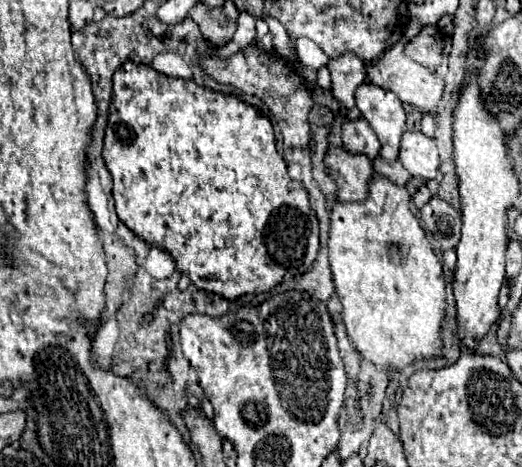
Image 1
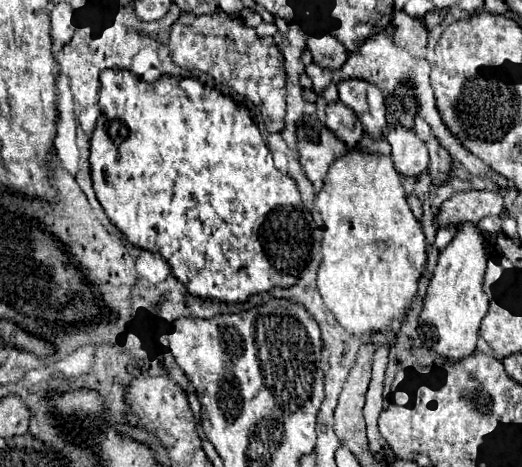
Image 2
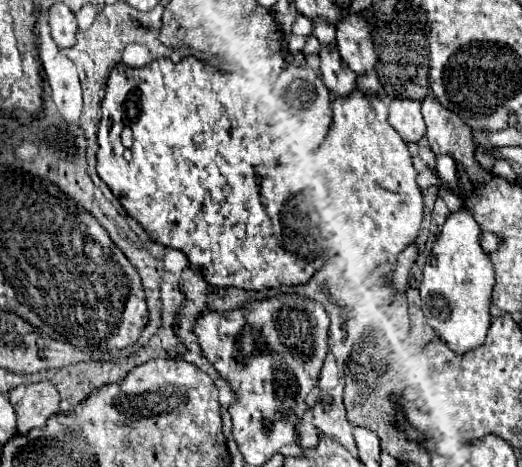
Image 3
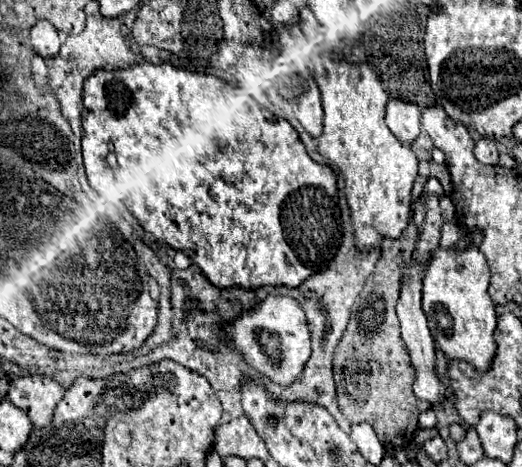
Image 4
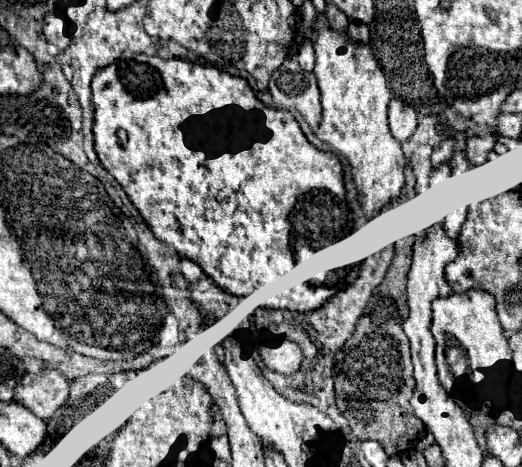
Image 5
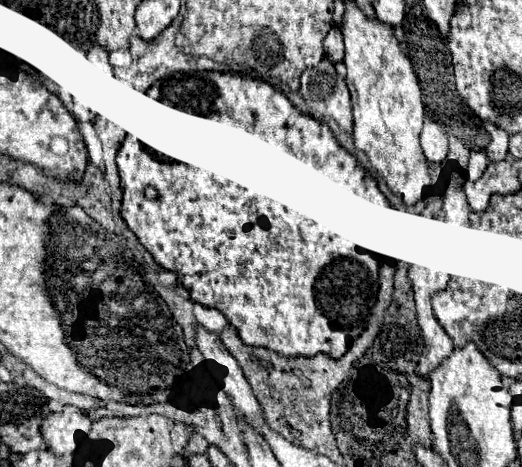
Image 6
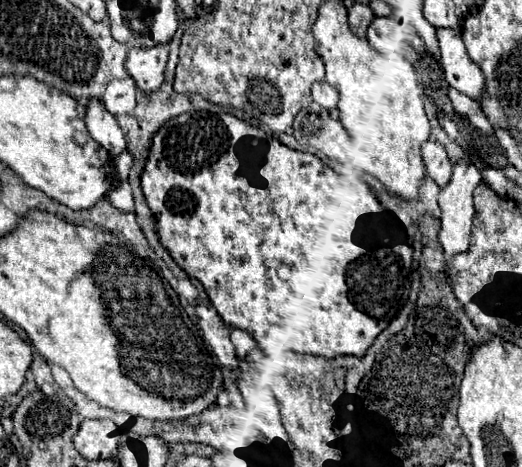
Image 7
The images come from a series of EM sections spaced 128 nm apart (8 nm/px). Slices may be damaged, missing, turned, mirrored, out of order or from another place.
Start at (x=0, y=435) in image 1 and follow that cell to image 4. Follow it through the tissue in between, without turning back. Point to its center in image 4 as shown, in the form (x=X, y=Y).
(x=38, y=397)

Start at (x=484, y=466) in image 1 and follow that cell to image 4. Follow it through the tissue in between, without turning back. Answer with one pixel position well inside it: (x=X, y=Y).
(x=515, y=372)

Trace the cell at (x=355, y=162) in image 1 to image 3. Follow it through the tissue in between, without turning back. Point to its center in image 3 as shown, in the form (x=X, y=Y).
(x=302, y=95)

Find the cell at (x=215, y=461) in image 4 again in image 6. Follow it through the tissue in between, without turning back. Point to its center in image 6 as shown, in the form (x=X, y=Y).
(x=219, y=462)

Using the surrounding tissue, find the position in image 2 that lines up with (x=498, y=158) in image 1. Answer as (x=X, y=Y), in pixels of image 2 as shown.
(x=484, y=151)

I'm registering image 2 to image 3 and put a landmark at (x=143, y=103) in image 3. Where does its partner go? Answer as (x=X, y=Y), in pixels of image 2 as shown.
(x=140, y=118)

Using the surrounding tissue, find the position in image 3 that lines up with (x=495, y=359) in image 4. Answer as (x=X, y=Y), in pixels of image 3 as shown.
(x=494, y=364)

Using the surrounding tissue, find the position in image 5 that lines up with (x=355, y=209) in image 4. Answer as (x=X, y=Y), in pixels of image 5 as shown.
(x=352, y=204)

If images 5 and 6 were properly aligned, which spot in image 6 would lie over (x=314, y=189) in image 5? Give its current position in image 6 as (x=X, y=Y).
(x=330, y=247)

